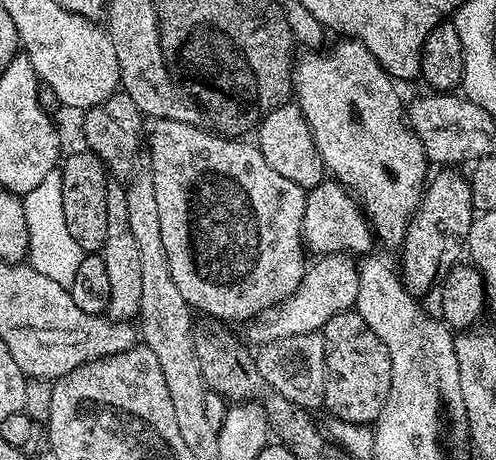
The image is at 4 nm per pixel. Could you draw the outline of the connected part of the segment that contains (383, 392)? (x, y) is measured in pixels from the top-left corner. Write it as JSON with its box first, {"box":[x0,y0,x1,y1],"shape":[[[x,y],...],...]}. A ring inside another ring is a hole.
{"box":[325,310,391,422],"shape":[[[356,310],[335,314],[325,323],[325,402],[333,420],[376,422],[391,394],[391,354]]]}

